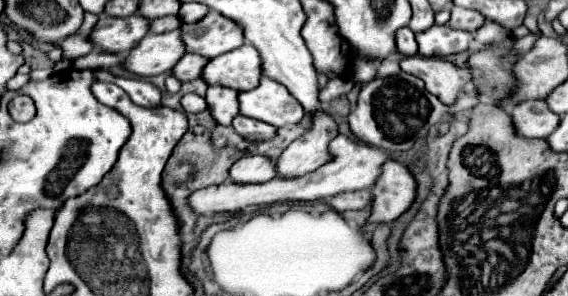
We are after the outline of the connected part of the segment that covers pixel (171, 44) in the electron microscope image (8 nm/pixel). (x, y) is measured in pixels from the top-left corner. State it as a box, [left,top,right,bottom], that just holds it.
[121,30,185,76]

